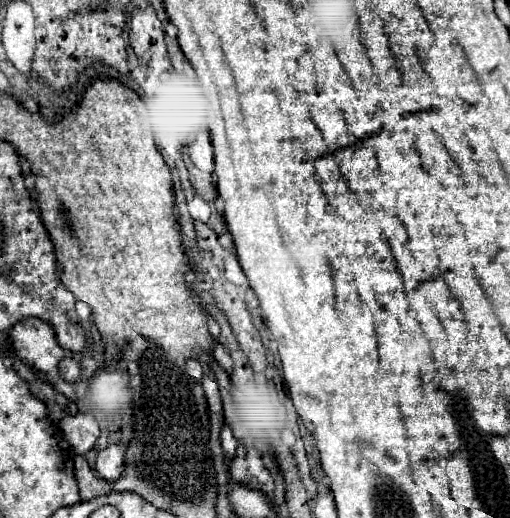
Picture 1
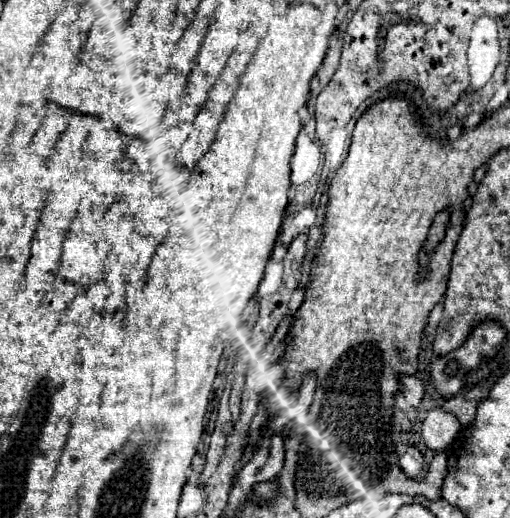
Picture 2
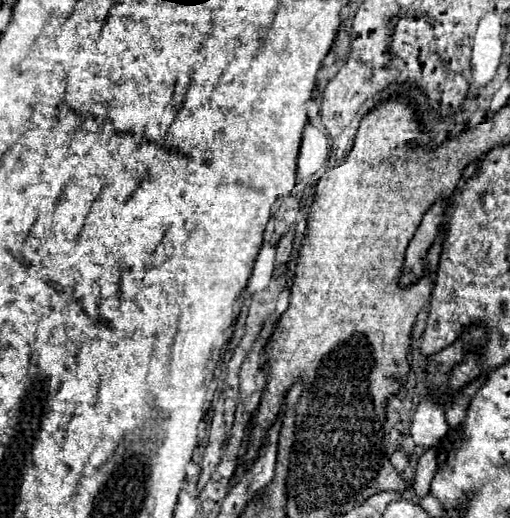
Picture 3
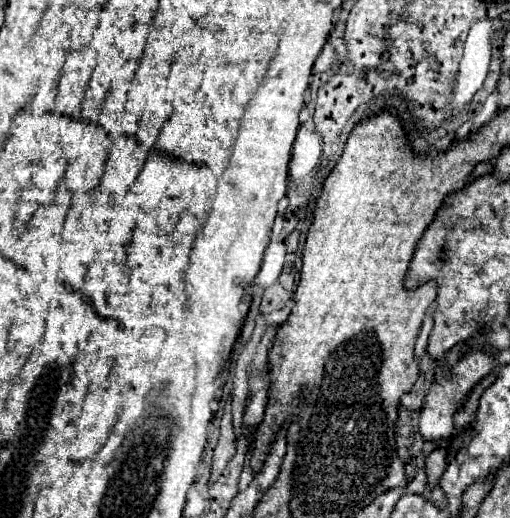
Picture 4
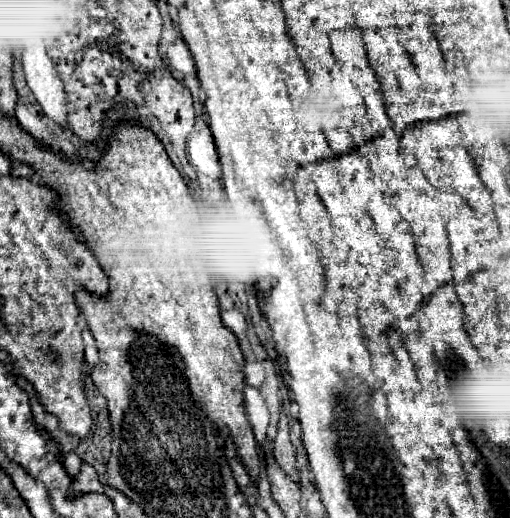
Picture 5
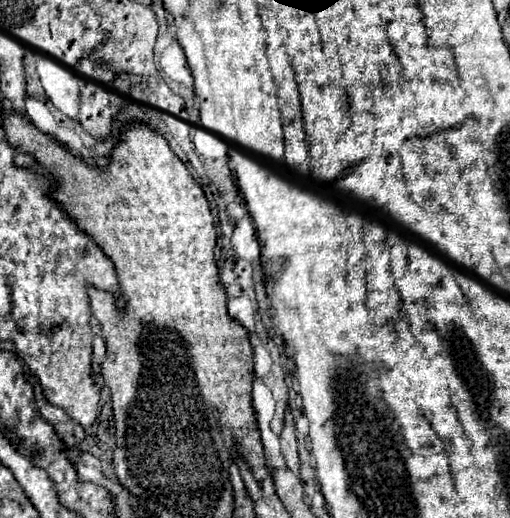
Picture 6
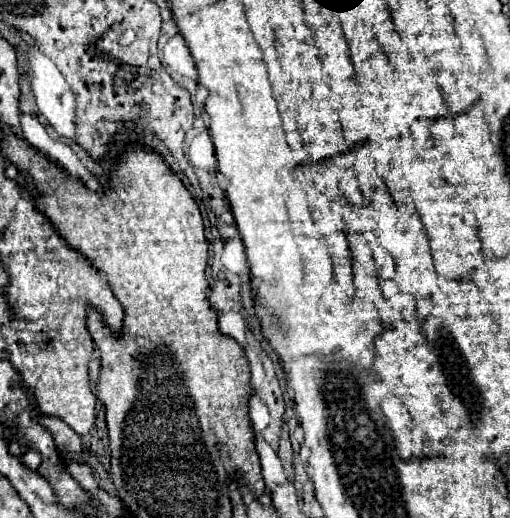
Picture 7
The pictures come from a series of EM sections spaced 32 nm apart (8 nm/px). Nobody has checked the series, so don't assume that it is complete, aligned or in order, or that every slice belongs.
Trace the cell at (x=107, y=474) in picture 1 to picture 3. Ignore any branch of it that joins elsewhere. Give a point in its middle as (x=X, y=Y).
(x=398, y=459)

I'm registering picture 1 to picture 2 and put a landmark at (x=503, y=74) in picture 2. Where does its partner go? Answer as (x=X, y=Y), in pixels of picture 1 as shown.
(x=1, y=64)

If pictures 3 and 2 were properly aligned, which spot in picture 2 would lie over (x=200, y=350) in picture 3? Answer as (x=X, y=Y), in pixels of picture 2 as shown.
(x=206, y=342)

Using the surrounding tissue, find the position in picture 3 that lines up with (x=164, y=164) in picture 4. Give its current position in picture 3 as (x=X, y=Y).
(x=173, y=161)

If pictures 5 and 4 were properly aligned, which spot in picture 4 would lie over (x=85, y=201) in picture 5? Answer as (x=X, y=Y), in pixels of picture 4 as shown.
(x=424, y=201)

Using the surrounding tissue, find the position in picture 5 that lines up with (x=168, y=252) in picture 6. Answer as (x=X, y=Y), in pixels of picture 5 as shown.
(x=162, y=264)

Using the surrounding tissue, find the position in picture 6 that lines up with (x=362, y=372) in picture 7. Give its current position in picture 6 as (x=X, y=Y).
(x=368, y=362)

